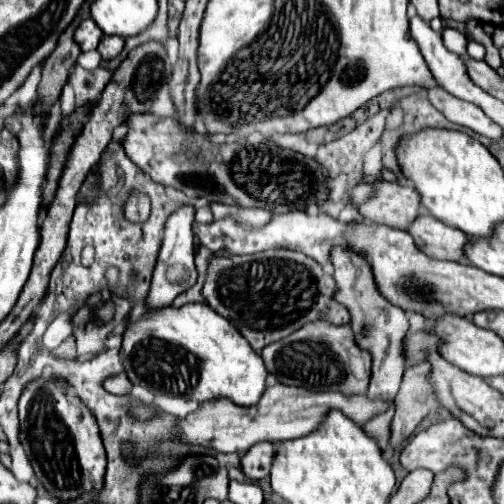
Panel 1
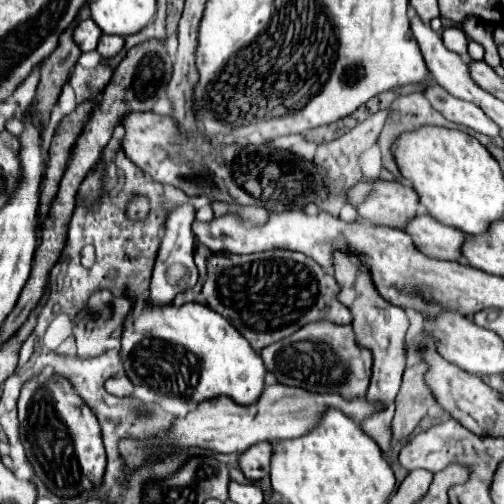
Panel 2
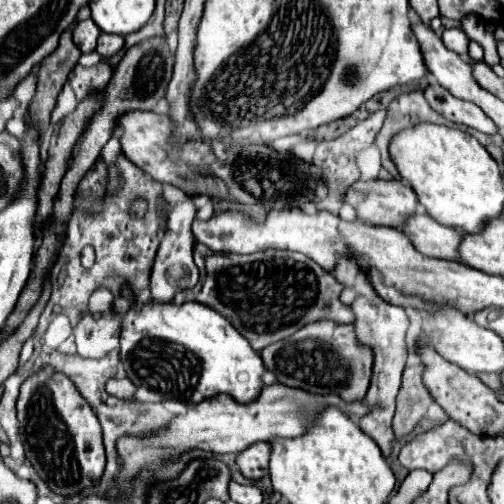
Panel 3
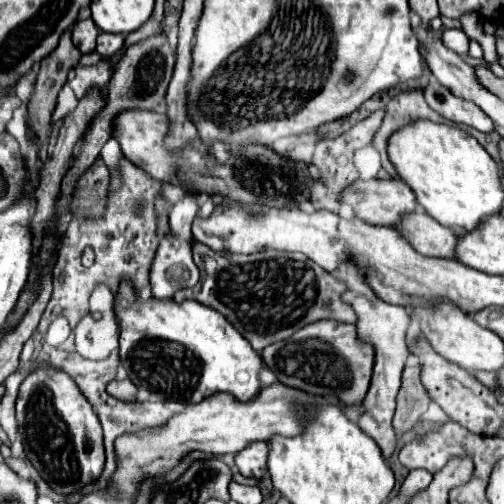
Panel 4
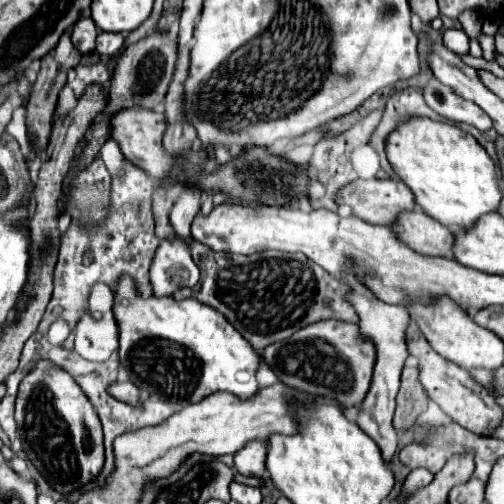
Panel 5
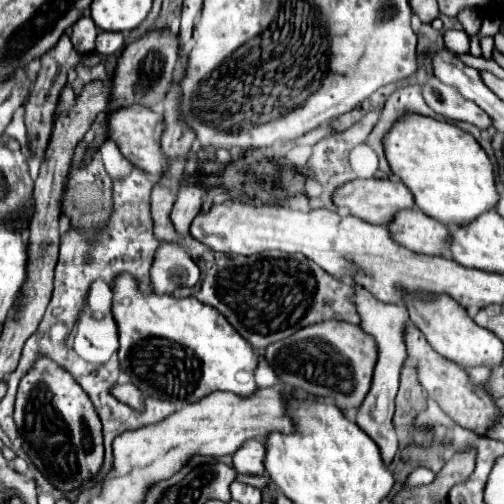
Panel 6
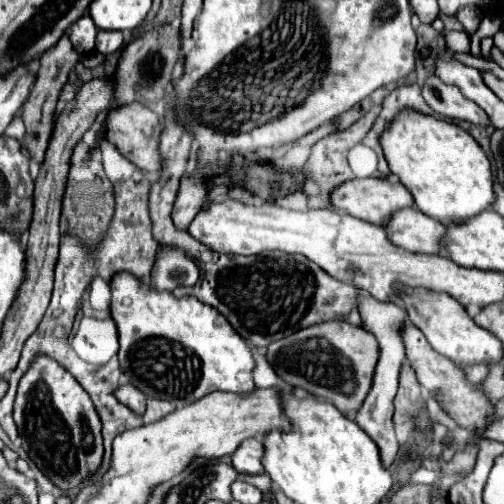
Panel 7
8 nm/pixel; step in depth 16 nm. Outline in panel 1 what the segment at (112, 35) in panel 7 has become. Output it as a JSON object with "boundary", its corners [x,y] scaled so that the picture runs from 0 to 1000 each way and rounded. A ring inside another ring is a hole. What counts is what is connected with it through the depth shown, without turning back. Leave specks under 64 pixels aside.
{"boundary":[[[202,71],[194,103],[202,111],[202,119],[226,119],[238,111],[238,103],[246,99],[246,75],[238,71]]]}

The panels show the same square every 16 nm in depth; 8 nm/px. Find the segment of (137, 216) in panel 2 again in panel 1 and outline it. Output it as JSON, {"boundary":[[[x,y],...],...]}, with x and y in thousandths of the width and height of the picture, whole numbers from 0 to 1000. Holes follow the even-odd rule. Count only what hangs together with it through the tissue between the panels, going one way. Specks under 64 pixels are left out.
{"boundary":[[[262,377],[246,401],[242,421],[254,440],[290,440],[298,433],[298,393],[286,381]]]}

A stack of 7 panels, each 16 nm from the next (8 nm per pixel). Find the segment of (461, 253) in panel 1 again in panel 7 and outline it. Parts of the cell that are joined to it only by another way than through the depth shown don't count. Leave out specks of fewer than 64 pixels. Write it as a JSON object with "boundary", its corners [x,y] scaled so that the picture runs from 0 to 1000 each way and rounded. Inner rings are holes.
{"boundary":[[[806,413],[786,421],[778,437],[770,437],[770,468],[778,480],[810,492],[813,500],[833,504],[881,504],[885,492],[877,472],[885,468],[885,448],[845,429],[825,413]]]}

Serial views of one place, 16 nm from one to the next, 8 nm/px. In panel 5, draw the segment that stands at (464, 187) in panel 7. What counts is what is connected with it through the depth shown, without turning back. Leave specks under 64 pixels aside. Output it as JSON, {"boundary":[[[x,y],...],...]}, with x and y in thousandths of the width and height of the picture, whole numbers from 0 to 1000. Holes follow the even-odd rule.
{"boundary":[[[817,234],[806,246],[798,246],[794,254],[786,254],[786,262],[778,262],[778,270],[770,270],[766,306],[770,306],[774,325],[782,329],[782,341],[798,353],[798,361],[810,365],[810,373],[817,373],[829,409],[837,409],[837,417],[849,429],[857,429],[861,437],[869,437],[873,444],[881,444],[897,456],[909,456],[909,452],[929,456],[960,425],[988,421],[988,413],[992,413],[996,377],[988,365],[984,325],[964,306],[964,298],[948,286],[944,274],[917,262],[909,250],[861,242],[849,234]]]}

